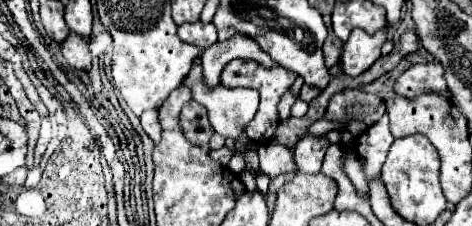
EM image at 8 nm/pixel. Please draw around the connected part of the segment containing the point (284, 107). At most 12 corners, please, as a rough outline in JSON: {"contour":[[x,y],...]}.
{"contour":[[290,89],[278,103],[280,120],[290,117],[297,96]]}

